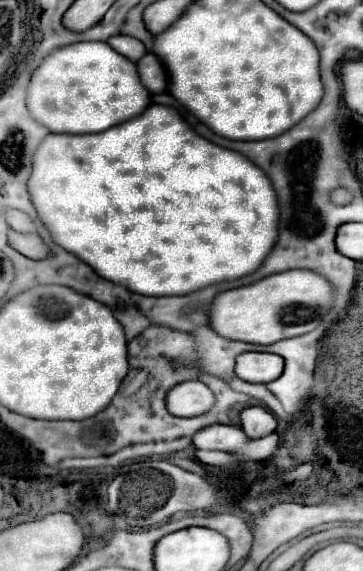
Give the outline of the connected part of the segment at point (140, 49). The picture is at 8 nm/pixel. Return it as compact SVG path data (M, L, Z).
M115 35L115 37L107 39L107 43L109 43L115 51L119 51L123 57L127 57L127 59L131 59L131 61L139 61L139 59L147 53L145 45L143 45L139 39L135 39L135 37Z

